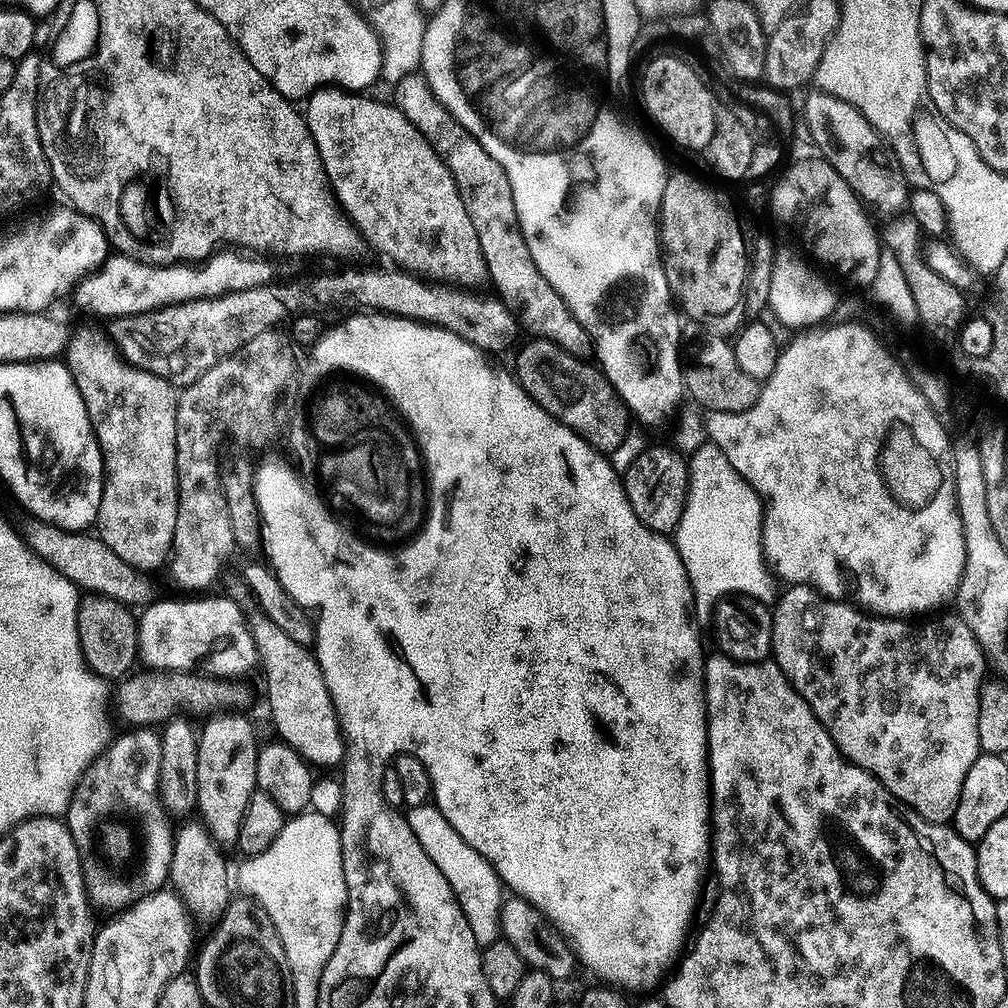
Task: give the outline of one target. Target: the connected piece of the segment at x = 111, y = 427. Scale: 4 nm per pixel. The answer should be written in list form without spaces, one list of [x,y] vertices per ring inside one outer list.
[[[80,328],[71,333],[66,347],[66,363],[74,382],[78,386],[78,394],[82,394],[82,402],[86,402],[86,414],[92,423],[92,431],[96,434],[96,441],[100,443],[100,453],[104,455],[104,489],[102,490],[102,502],[96,515],[95,531],[102,542],[122,558],[132,568],[137,570],[152,570],[160,563],[169,559],[172,551],[172,539],[174,538],[176,519],[178,518],[178,486],[176,485],[175,470],[175,418],[178,392],[168,380],[148,372],[146,368],[129,363],[124,359],[119,347],[112,340],[108,341],[96,328]]]

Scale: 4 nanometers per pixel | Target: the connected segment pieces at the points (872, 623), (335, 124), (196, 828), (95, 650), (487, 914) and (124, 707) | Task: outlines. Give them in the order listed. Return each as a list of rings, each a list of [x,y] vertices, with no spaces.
[[[793,584],[785,589],[785,592],[783,589],[779,593],[771,609],[771,659],[780,667],[792,689],[812,707],[816,720],[830,734],[830,738],[836,743],[836,749],[846,760],[869,772],[891,794],[893,800],[899,802],[905,809],[913,808],[911,811],[915,815],[928,820],[931,824],[948,824],[956,812],[958,794],[962,794],[962,782],[966,782],[966,774],[970,766],[974,766],[974,762],[982,754],[978,742],[978,706],[980,690],[986,680],[984,677],[986,657],[980,649],[980,643],[974,638],[970,626],[966,626],[966,622],[960,619],[959,615],[951,614],[952,616],[946,617],[945,620],[932,620],[921,628],[915,628],[912,625],[915,623],[905,622],[900,618],[875,618],[863,614],[846,602],[829,600],[827,596],[821,596],[815,588],[809,588],[806,584]]]
[[[325,86],[322,88],[316,89],[315,92],[312,93],[311,96],[307,97],[306,105],[308,104],[308,112],[306,111],[306,119],[308,122],[308,129],[310,130],[310,134],[314,138],[314,142],[318,146],[318,154],[320,155],[320,161],[322,162],[322,166],[325,167],[325,172],[329,176],[329,182],[332,185],[332,192],[336,196],[336,200],[340,207],[343,208],[345,215],[349,217],[349,219],[356,225],[357,231],[361,233],[365,240],[368,241],[369,249],[375,250],[376,248],[380,252],[385,252],[386,255],[389,256],[390,259],[393,260],[393,265],[399,266],[405,272],[411,272],[413,274],[419,274],[421,277],[427,278],[432,282],[458,282],[454,280],[461,280],[461,285],[464,286],[472,286],[468,284],[480,284],[485,283],[488,280],[488,267],[486,266],[486,262],[482,258],[482,250],[478,246],[478,234],[474,234],[474,222],[470,222],[470,214],[466,214],[466,206],[462,206],[462,198],[458,194],[458,186],[454,182],[454,178],[450,174],[450,170],[444,164],[444,158],[440,155],[439,152],[436,151],[435,148],[432,147],[431,144],[428,143],[427,140],[424,139],[423,136],[420,135],[420,131],[418,131],[415,126],[408,119],[406,119],[402,113],[400,113],[400,109],[396,107],[395,103],[388,102],[388,104],[383,104],[380,100],[371,100],[368,97],[368,94],[357,94],[352,90],[345,90],[339,86]]]
[[[203,823],[188,824],[182,830],[177,829],[172,841],[172,857],[166,865],[166,872],[172,879],[170,884],[171,891],[179,896],[180,901],[187,908],[189,917],[197,925],[209,924],[215,925],[220,917],[224,915],[230,903],[230,895],[228,896],[228,868],[224,865],[222,850],[219,845],[213,843],[212,836],[204,829]]]
[[[84,594],[76,611],[78,638],[84,662],[91,672],[96,672],[109,682],[119,681],[133,671],[132,663],[138,660],[136,643],[137,617],[133,609],[109,596]]]
[[[429,802],[418,809],[420,816],[420,828],[418,824],[418,835],[420,848],[426,850],[430,862],[450,882],[452,893],[456,895],[456,902],[459,904],[464,921],[474,930],[474,938],[481,949],[489,948],[498,939],[501,939],[500,930],[500,901],[502,899],[502,885],[500,875],[446,822],[446,818],[440,813],[435,803]]]
[[[152,670],[147,674],[149,676],[136,676],[137,674],[129,675],[127,678],[119,681],[118,687],[115,689],[114,700],[118,702],[118,708],[124,719],[127,720],[130,726],[156,726],[159,720],[161,722],[168,722],[173,719],[181,710],[179,708],[185,708],[187,715],[200,716],[199,718],[208,718],[213,714],[225,714],[231,713],[233,710],[240,710],[243,704],[248,704],[252,700],[252,692],[244,684],[236,684],[235,679],[232,678],[211,678],[212,680],[203,680],[199,676],[199,671],[185,670],[182,672],[169,672],[167,670]]]

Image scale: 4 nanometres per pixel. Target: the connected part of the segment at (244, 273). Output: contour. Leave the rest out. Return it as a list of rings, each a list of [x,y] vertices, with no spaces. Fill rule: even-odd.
[[[220,250],[215,254],[208,257],[207,260],[197,263],[195,266],[189,266],[187,263],[181,262],[178,264],[169,264],[167,266],[161,266],[159,263],[155,264],[142,264],[139,260],[132,259],[131,256],[121,256],[119,254],[109,255],[106,261],[95,271],[91,272],[87,276],[85,276],[78,284],[76,284],[74,288],[74,295],[76,294],[76,302],[80,306],[84,306],[88,311],[94,312],[96,314],[104,314],[106,316],[136,316],[139,312],[152,312],[157,308],[157,310],[163,310],[168,305],[173,304],[182,304],[192,300],[208,300],[212,297],[226,295],[228,292],[234,291],[244,291],[250,290],[251,288],[260,288],[269,283],[272,276],[272,268],[267,264],[266,259],[257,258],[252,254],[240,254],[244,256],[238,256],[234,250]]]

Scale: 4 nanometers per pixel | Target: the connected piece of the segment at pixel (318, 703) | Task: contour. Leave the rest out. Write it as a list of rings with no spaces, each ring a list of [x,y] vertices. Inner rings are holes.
[[[241,587],[238,603],[254,638],[259,667],[264,667],[264,684],[268,687],[268,712],[272,715],[272,724],[276,727],[277,734],[280,735],[277,737],[283,743],[289,744],[303,760],[307,760],[309,765],[317,769],[332,768],[335,764],[337,767],[344,759],[344,736],[340,732],[340,723],[332,706],[332,699],[326,690],[324,672],[313,649],[304,648],[298,642],[294,642],[294,638],[289,638],[285,632],[278,630],[278,626],[274,626],[274,622],[270,622],[270,618],[266,618],[266,614],[256,605],[256,600],[248,587]]]

